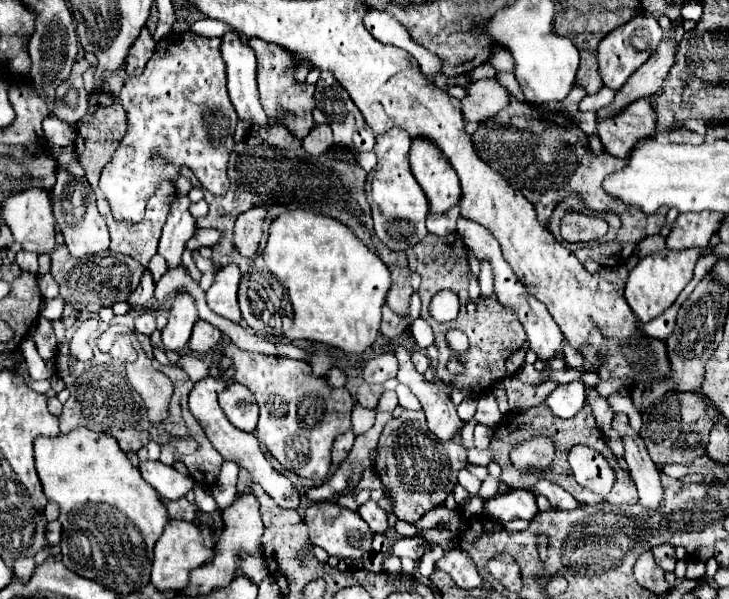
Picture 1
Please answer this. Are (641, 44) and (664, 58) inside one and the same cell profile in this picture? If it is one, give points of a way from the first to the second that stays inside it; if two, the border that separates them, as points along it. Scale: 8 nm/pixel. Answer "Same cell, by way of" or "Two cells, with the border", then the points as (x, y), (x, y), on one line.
Two cells, with the border (635, 73), (636, 70), (640, 69), (640, 66), (644, 65), (644, 62), (647, 62), (655, 54), (655, 51), (659, 47), (659, 43), (663, 34)

